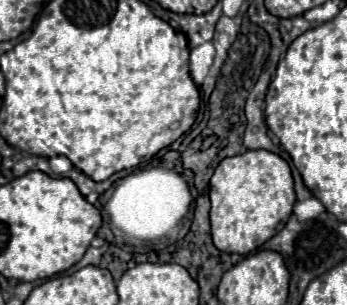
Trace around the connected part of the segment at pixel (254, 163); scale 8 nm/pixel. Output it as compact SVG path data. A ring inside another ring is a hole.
M248 150L224 158L210 180L210 202L214 246L228 254L248 256L278 234L292 214L296 194L290 166L284 158L268 150Z

